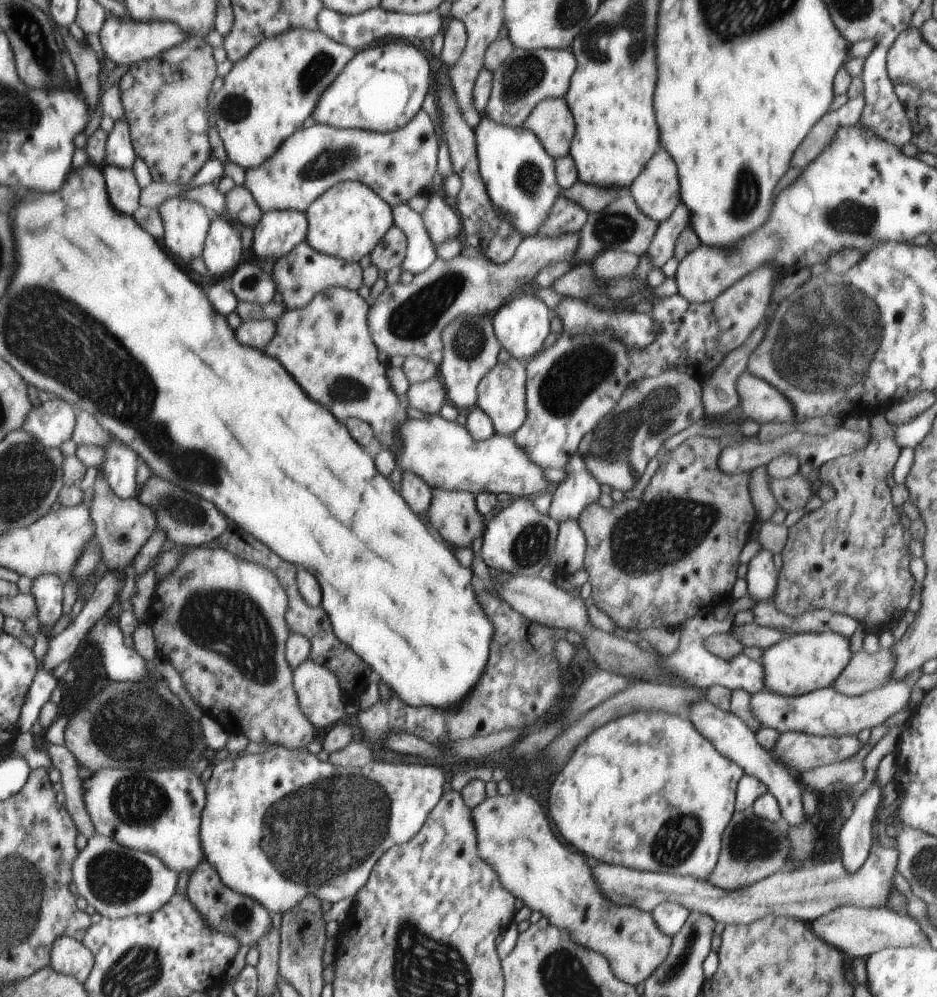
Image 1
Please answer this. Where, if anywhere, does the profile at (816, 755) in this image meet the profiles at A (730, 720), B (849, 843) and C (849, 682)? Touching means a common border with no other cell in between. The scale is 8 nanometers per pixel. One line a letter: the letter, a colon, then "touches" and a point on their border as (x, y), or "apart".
A: touches (783, 763)
B: apart
C: apart

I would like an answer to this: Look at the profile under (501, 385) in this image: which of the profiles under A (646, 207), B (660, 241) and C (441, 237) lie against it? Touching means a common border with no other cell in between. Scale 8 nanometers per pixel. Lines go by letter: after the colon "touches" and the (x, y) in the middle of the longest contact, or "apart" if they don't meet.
A: apart
B: apart
C: apart

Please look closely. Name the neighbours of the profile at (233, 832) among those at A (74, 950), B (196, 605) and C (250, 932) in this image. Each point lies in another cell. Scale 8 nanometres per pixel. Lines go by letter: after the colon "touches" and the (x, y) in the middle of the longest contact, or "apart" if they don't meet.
A: apart
B: touches (288, 748)
C: touches (235, 890)

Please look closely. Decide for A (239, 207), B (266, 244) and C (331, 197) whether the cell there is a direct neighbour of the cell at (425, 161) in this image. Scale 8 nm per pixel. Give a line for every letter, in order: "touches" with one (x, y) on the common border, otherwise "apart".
A: touches (253, 198)
B: touches (285, 208)
C: touches (353, 180)

